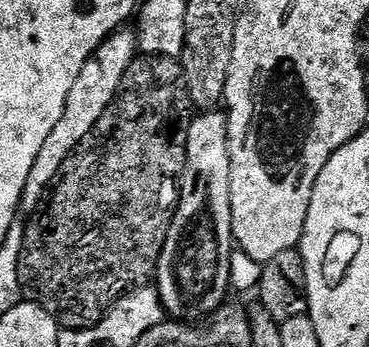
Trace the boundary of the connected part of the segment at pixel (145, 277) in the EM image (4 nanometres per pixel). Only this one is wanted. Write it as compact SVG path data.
M141 54L130 65L130 69L126 69L126 73L122 77L120 92L116 94L116 100L106 109L106 113L102 113L98 125L94 125L94 129L90 129L90 133L86 133L84 140L72 150L71 157L64 162L64 168L61 169L51 188L50 198L47 200L48 208L46 208L46 203L43 210L35 216L37 219L32 224L29 222L24 228L24 251L20 254L20 264L18 265L21 292L31 302L46 309L46 313L53 315L61 328L68 331L85 331L88 327L99 323L123 295L129 295L131 291L139 287L149 286L155 280L156 266L162 257L168 230L172 219L176 216L176 209L180 202L180 180L188 156L188 134L193 118L194 104L190 97L188 82L184 76L183 62L170 55Z

